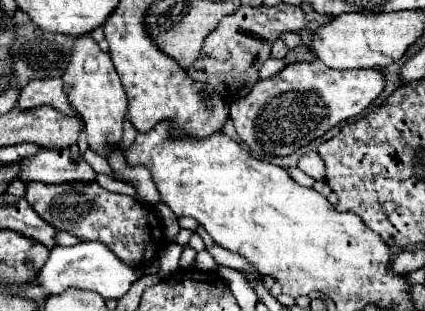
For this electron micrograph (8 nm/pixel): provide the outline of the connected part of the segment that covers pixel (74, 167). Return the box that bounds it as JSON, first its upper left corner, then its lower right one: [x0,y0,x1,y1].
[19,149,95,183]

